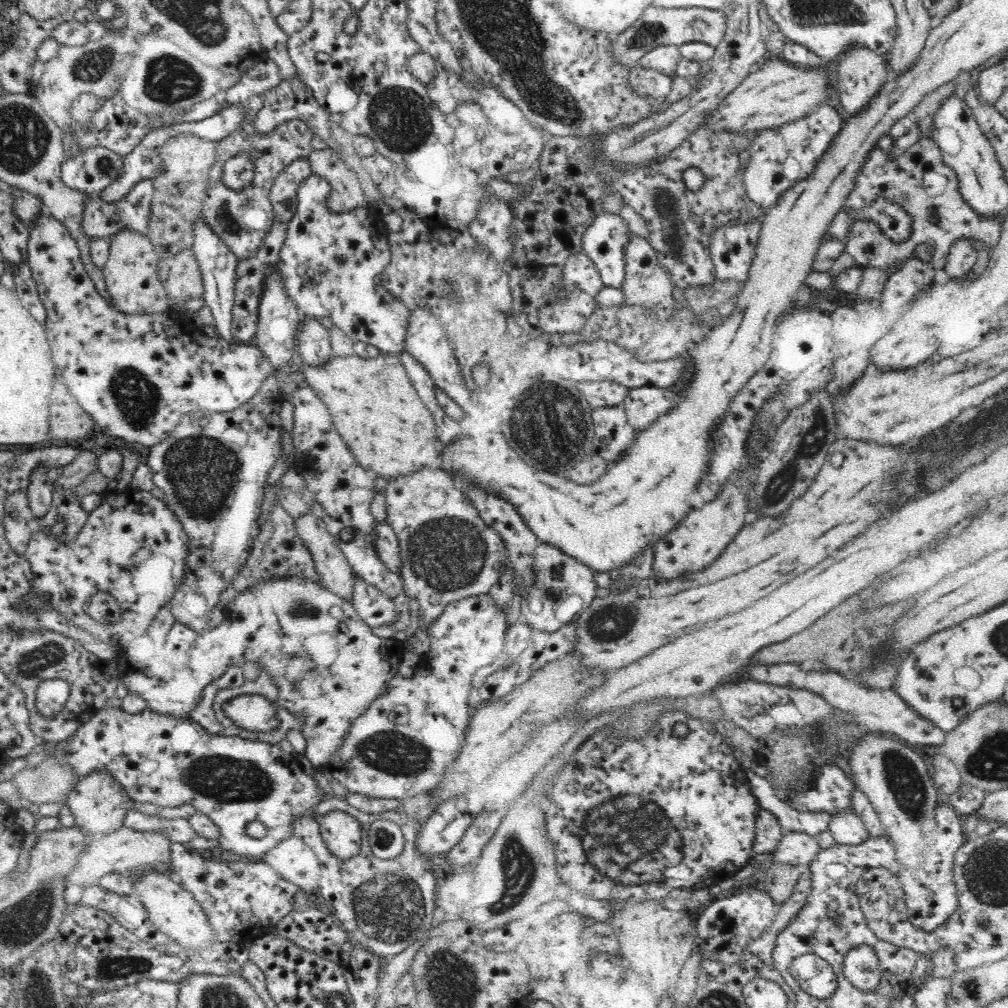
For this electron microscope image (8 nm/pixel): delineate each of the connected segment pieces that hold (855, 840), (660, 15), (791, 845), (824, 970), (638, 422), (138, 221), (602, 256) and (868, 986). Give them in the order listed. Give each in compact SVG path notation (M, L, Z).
M842 812L832 816L827 840L838 844L856 845L868 838L865 824L854 812Z
M648 7L641 17L632 23L630 28L613 36L614 44L610 46L612 55L625 66L633 68L638 65L641 58L648 52L663 45L686 45L700 42L717 48L724 39L726 17L723 11L710 10L698 7Z
M784 832L770 862L798 865L805 868L818 855L823 843L824 840L805 832Z
M816 954L797 956L791 960L789 971L800 988L815 999L830 1000L837 990L835 970Z
M652 385L630 389L623 400L622 407L629 423L636 431L650 426L658 416L668 412L674 406L676 392L671 388L659 388Z
M150 179L137 182L131 191L115 203L106 203L95 196L88 196L83 212L83 231L90 240L116 236L122 229L130 229L149 238L149 218L154 194L153 181Z
M609 204L586 229L582 252L592 259L603 285L621 288L625 280L624 250L631 236L626 221Z
M868 945L851 948L843 958L843 974L859 991L877 991L882 968L874 949Z

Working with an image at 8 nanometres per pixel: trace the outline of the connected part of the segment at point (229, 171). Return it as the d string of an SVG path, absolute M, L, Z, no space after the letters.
M247 150L232 156L223 166L222 182L228 189L240 192L255 180L255 162L253 154Z

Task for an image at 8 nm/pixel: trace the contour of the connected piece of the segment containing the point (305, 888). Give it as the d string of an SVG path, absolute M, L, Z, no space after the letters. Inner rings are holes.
M302 839L281 840L263 850L261 856L282 880L296 884L303 898L316 896L316 882L321 883L318 856Z

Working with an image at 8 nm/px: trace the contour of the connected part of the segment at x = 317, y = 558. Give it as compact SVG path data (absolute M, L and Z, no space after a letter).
M310 510L295 519L295 522L300 538L311 552L323 585L330 592L351 602L356 577L347 556L336 544L324 520Z

